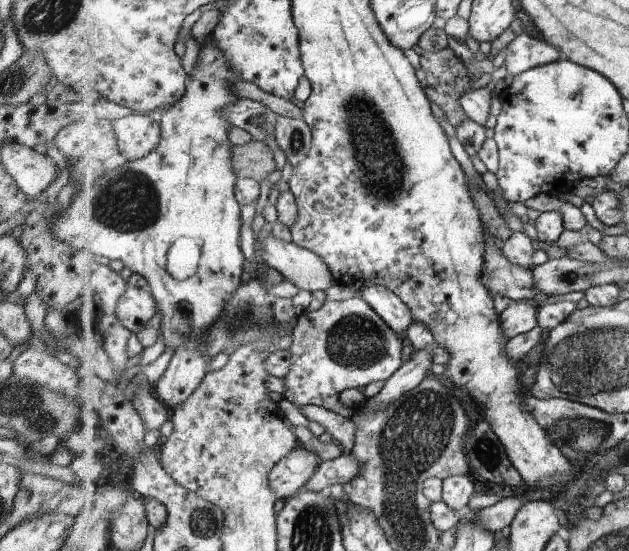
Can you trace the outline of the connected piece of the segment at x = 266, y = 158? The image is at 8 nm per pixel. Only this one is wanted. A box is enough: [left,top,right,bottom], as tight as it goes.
[233,139,275,180]

